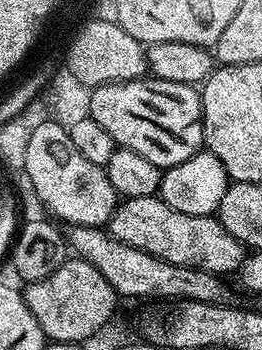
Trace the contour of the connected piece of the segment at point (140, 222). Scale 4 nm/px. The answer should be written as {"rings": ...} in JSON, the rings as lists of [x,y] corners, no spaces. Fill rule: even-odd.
{"rings":[[[158,195],[129,197],[116,204],[109,232],[115,240],[129,247],[137,247],[157,259],[190,269],[228,275],[234,269],[236,272],[245,260],[245,246],[225,231],[218,216],[181,215],[181,211],[173,211],[173,207],[169,207]]]}

